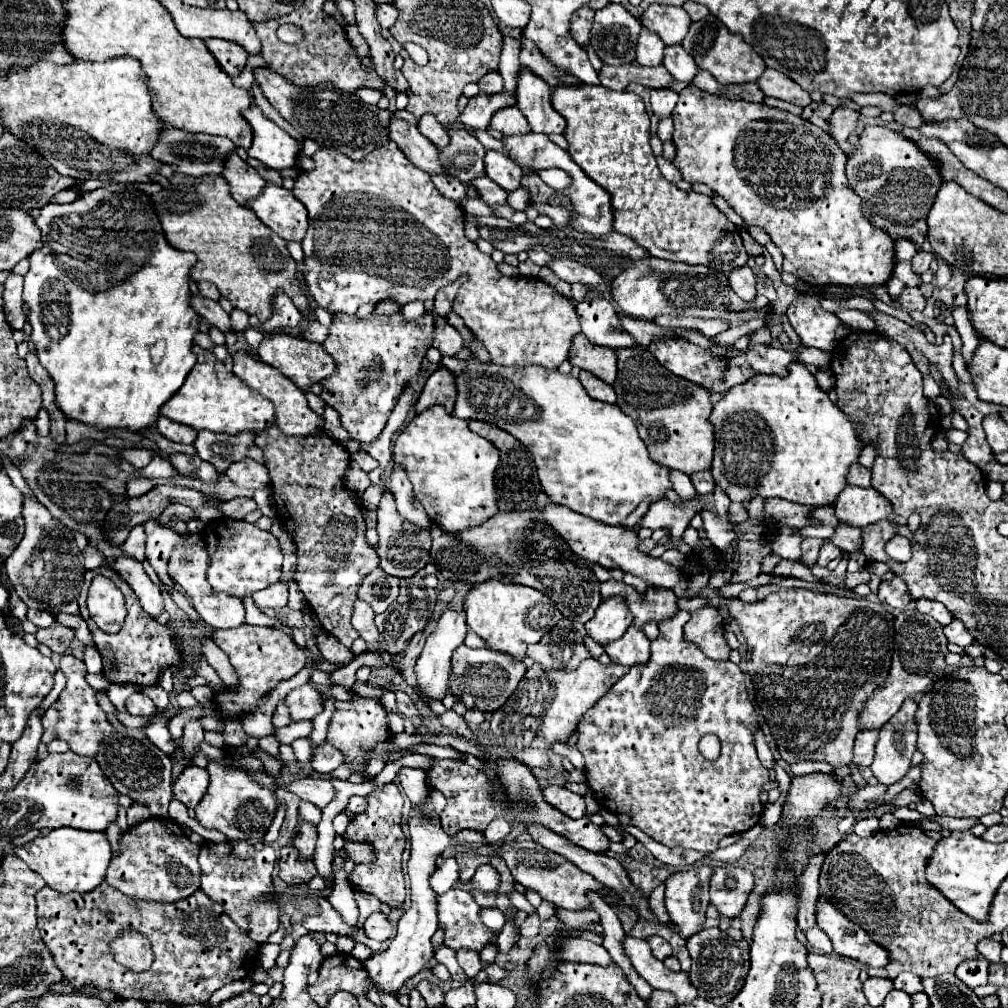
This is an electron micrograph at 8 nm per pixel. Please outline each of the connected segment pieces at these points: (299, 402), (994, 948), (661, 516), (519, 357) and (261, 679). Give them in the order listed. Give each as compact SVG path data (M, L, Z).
M239 350L235 356L235 366L233 366L233 372L249 386L253 388L255 392L259 392L261 396L265 396L267 400L273 402L275 406L275 424L277 428L285 434L285 436L309 436L309 434L315 434L315 432L321 432L321 416L315 414L303 392L291 382L287 380L287 376L283 376L281 372L275 372L275 368L271 368L269 364L263 364L261 360L253 358L253 356L247 356L243 350Z
M991 938L979 940L977 950L979 950L979 954L981 954L983 958L987 958L987 960L991 960L991 962L999 962L999 954L1001 954L1001 944L999 944L999 942L995 942L995 940L991 940Z
M657 500L649 506L649 510L641 516L639 526L657 530L657 528L669 528L673 542L682 542L683 530L689 526L689 520L703 508L703 502L683 502L673 504L669 500Z
M393 140L359 162L331 148L317 150L313 160L315 170L303 172L295 180L293 194L309 210L309 228L301 242L305 252L303 276L311 296L321 308L331 314L355 314L359 306L383 300L391 300L395 304L407 304L413 300L425 302L433 300L435 292L451 282L445 274L469 274L469 280L459 288L459 316L487 348L493 364L515 368L541 366L557 370L557 366L567 360L571 340L581 332L575 306L539 278L503 276L491 256L483 254L477 244L465 236L465 214L461 206L447 200L435 188L431 176L419 172L419 168L405 158Z
M241 624L231 630L215 630L213 634L215 644L229 656L239 684L225 688L213 696L213 706L219 714L219 718L245 718L251 712L255 712L261 706L261 700L283 680L289 680L295 676L307 662L305 650L301 650L293 638L283 630L263 628L263 626L249 626Z

